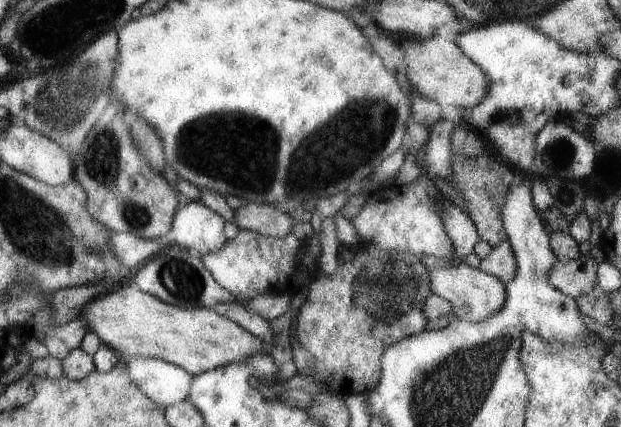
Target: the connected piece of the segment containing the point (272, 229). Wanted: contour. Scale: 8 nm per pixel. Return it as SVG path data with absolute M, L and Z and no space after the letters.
M244 202L233 217L240 230L253 231L265 236L283 238L292 233L295 220L272 204Z

